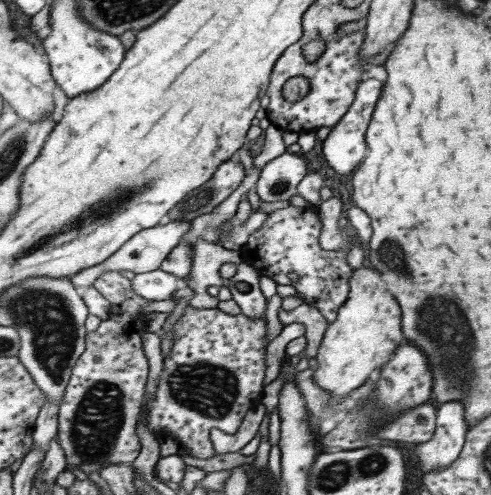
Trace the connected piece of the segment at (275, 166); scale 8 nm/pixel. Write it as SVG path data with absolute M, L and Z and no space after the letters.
M287 152L267 163L256 185L260 200L277 202L289 200L297 194L300 180L307 174L307 162L299 153Z

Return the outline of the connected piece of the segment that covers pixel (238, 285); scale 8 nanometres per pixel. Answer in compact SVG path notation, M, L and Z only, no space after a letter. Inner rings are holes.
M243 262L238 265L238 272L228 280L228 289L232 299L242 310L242 313L255 317L265 317L268 299L263 295L260 287L262 275L253 264Z

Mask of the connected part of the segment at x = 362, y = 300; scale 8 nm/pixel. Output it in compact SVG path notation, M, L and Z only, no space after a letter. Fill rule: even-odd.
M363 266L353 270L353 274L349 278L349 294L337 309L335 319L327 325L319 347L317 347L317 354L314 356L317 366L313 370L312 376L320 388L329 392L333 407L338 406L339 402L348 398L349 392L355 391L367 378L376 375L390 359L403 337L400 332L400 319L399 305L387 292L378 273L374 269L364 268Z

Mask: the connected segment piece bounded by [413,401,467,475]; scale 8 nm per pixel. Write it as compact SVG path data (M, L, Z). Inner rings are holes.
M446 402L436 406L433 436L427 442L416 445L413 450L413 456L417 458L417 464L419 464L423 475L427 474L427 472L433 472L433 470L447 468L457 458L464 443L465 433L467 432L467 424L465 424L463 415L465 415L465 410L463 410L459 402Z

